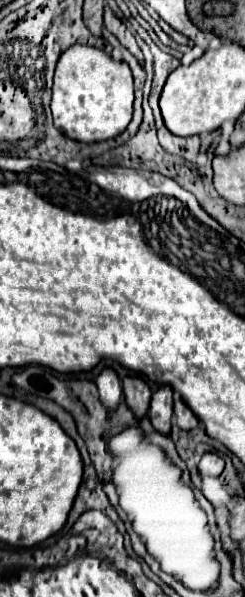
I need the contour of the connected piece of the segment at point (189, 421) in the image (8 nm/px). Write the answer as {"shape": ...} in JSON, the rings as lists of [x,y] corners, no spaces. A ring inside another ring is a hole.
{"shape":[[[175,396],[175,424],[181,430],[193,430],[199,426],[199,420],[195,418],[195,414],[183,404],[183,400],[179,396]]]}

